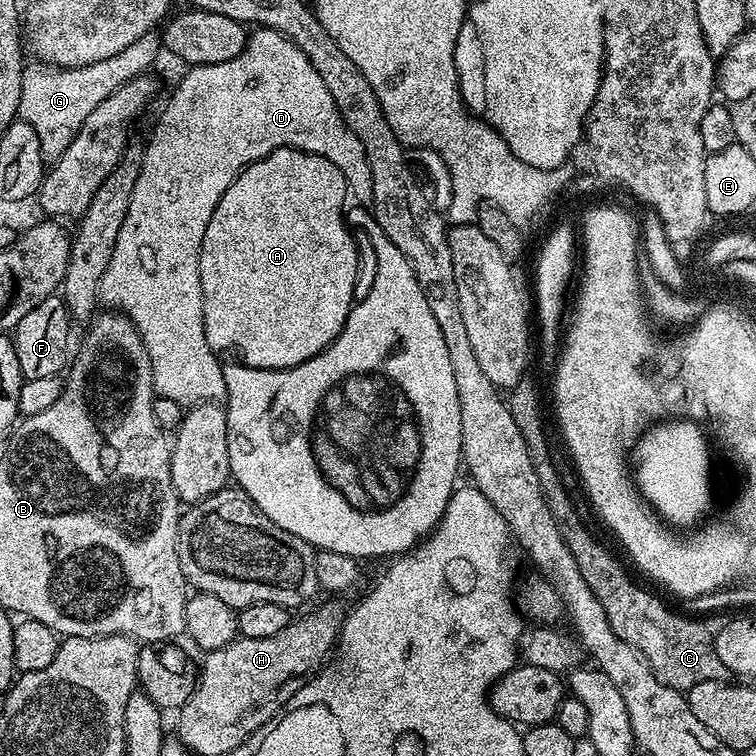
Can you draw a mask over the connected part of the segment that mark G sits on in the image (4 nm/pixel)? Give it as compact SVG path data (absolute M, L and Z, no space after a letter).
M155 31L142 34L138 42L130 42L126 50L118 50L110 58L102 58L102 62L94 62L90 66L77 68L57 68L54 64L43 62L29 63L22 78L22 98L20 99L19 119L34 126L34 134L38 134L40 149L45 161L55 162L62 154L66 154L66 146L74 142L78 130L82 130L82 122L92 113L118 86L130 82L135 76L143 76L148 67L162 53L162 40Z

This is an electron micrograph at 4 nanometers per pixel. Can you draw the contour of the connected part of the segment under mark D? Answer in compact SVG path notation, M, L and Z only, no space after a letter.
M257 27L248 37L248 44L234 58L228 62L217 64L198 64L187 69L188 73L180 80L180 85L172 92L168 105L160 112L160 121L152 128L152 137L148 145L143 145L144 157L138 170L138 182L134 182L134 190L130 194L130 206L126 210L126 218L118 230L118 242L114 242L114 254L110 258L110 266L106 266L106 274L102 274L100 283L100 300L109 300L113 309L119 310L127 316L128 321L138 330L142 338L144 348L148 352L148 358L152 363L152 387L156 396L174 398L182 406L195 406L197 404L215 404L223 401L228 395L226 382L222 378L222 366L215 352L212 351L210 342L206 342L206 330L204 329L204 307L202 306L202 282L200 281L200 251L202 250L202 238L206 234L206 226L210 226L210 218L226 190L238 178L238 174L255 160L261 160L263 156L270 155L275 148L297 148L300 152L309 152L315 156L326 158L342 170L342 174L348 183L348 191L360 203L360 206L371 205L372 183L370 182L370 162L366 162L366 150L362 150L362 142L354 138L352 131L346 126L338 106L334 106L334 98L330 98L330 90L322 82L318 70L310 66L306 54L294 46L282 34L278 34L269 28Z

